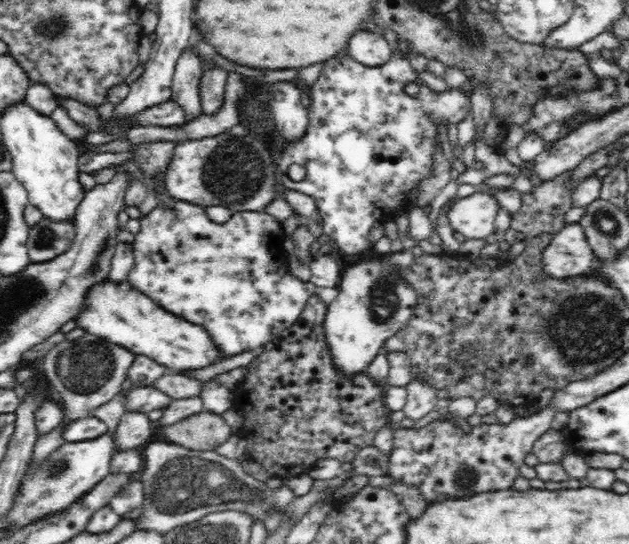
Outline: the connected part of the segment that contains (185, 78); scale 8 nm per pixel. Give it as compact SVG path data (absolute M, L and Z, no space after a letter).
M185 48L182 51L179 60L176 63L174 75L172 78L172 97L185 112L187 123L203 115L201 107L201 93L199 85L203 77L204 67L199 55L191 48Z

